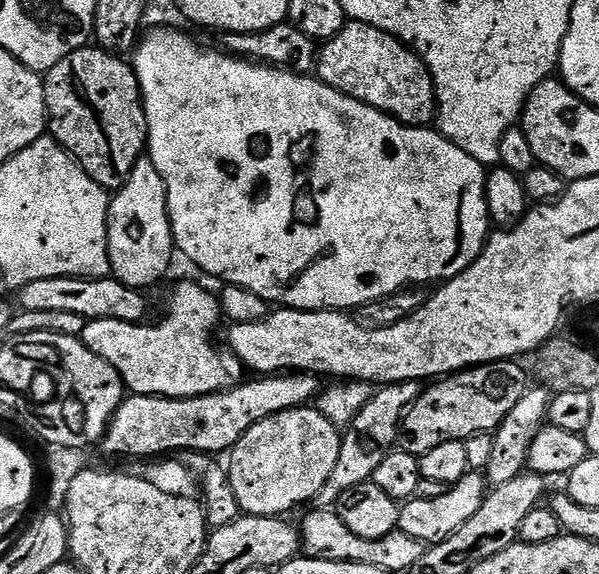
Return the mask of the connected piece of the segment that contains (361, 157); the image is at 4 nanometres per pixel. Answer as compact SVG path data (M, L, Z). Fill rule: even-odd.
M154 28L145 33L139 39L138 47L132 56L132 67L138 85L142 91L142 105L148 118L148 158L160 170L160 174L166 183L166 193L168 194L168 214L170 215L170 225L174 235L174 247L179 253L182 252L198 268L203 268L210 276L219 276L226 284L244 286L244 290L252 290L252 294L260 294L271 305L283 308L303 308L306 312L325 312L327 310L357 310L360 305L372 302L376 298L384 298L388 294L398 292L402 288L411 286L434 286L439 282L445 282L456 278L482 252L482 247L486 245L486 239L490 237L492 231L492 221L490 219L490 207L486 201L486 177L487 169L472 154L460 150L449 138L430 126L415 126L413 124L401 124L387 112L376 110L364 102L360 102L351 96L345 96L340 90L328 86L324 81L315 78L313 75L301 76L298 72L287 72L285 68L275 68L269 64L255 64L253 60L244 60L240 56L232 56L217 47L205 48L202 44L197 44L186 32L173 32L170 28Z

